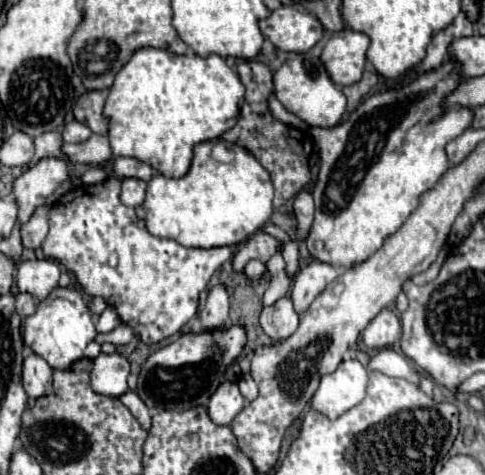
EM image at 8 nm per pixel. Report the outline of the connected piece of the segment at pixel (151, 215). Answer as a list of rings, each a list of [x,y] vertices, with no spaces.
[[[204,141],[194,147],[194,161],[184,177],[168,179],[164,175],[154,175],[148,181],[148,191],[142,207],[146,211],[146,229],[152,235],[174,239],[184,247],[232,247],[248,241],[258,229],[264,227],[264,223],[268,223],[274,197],[274,187],[268,171],[256,161],[252,153],[248,153],[240,145],[232,145],[236,153],[236,159],[232,163],[218,163],[216,159],[212,159],[212,145],[214,141]]]

